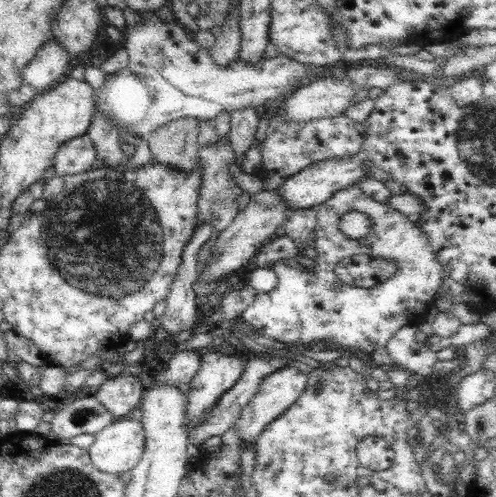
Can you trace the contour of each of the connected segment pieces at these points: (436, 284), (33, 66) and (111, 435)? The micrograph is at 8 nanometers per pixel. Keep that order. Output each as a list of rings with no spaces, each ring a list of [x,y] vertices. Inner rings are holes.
[[[354,185],[344,190],[334,192],[328,200],[317,207],[317,223],[315,226],[315,241],[312,243],[318,254],[314,260],[314,272],[304,272],[306,268],[299,268],[294,261],[280,261],[271,263],[270,267],[278,277],[278,285],[268,293],[258,293],[256,300],[244,310],[241,317],[251,324],[255,331],[276,342],[287,346],[304,348],[320,344],[321,340],[334,344],[336,349],[349,350],[352,356],[368,358],[374,350],[384,348],[400,328],[404,326],[418,326],[427,318],[427,313],[433,305],[434,296],[442,285],[443,267],[436,259],[436,254],[428,236],[422,227],[416,225],[415,220],[396,211],[390,205],[382,204],[366,196],[364,191]],[[360,211],[372,220],[372,232],[360,240],[346,238],[338,228],[339,218],[347,212]],[[369,255],[372,258],[380,257],[384,261],[394,263],[398,272],[388,277],[384,283],[373,288],[350,287],[336,277],[336,266],[350,256]]]
[[[53,39],[46,41],[21,72],[22,85],[34,86],[36,94],[53,88],[70,71],[71,59]]]
[[[126,416],[108,424],[106,428],[94,434],[94,441],[87,449],[92,464],[104,473],[120,476],[123,472],[132,470],[138,464],[144,452],[144,427],[142,421]]]

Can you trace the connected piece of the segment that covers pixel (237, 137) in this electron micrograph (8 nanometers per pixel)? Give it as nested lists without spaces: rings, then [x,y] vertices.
[[[244,107],[231,112],[231,129],[228,139],[234,149],[236,164],[239,166],[243,159],[243,154],[247,148],[255,141],[256,128],[260,116],[256,107]]]

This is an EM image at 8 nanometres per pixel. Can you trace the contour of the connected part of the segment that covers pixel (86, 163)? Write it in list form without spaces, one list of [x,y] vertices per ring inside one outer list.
[[[88,134],[64,143],[54,156],[55,176],[80,174],[91,169],[96,160],[96,147]]]

